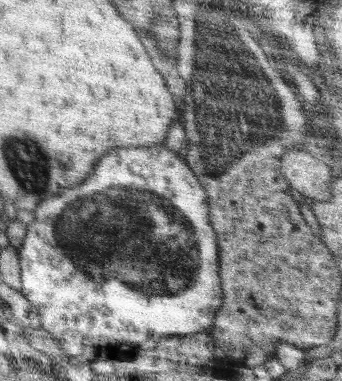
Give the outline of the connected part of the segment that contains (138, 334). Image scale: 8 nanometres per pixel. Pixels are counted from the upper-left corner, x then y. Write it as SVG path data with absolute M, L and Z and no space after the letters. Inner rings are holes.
M165 146L113 150L101 158L87 182L41 202L33 213L33 221L26 226L26 240L18 251L20 291L37 310L41 327L67 348L73 348L67 350L69 356L83 354L79 350L85 348L89 338L99 340L99 346L107 342L105 346L119 346L119 350L127 346L137 350L145 338L155 338L157 342L161 336L185 336L212 328L224 299L217 234L209 220L209 196L179 153ZM139 222L143 222L143 228L131 230ZM75 334L83 336L79 344L75 344Z

